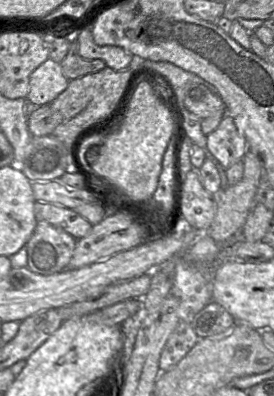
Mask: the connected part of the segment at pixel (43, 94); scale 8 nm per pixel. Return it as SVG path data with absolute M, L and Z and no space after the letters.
M48 58L30 75L27 99L37 106L50 104L68 83L60 63Z

